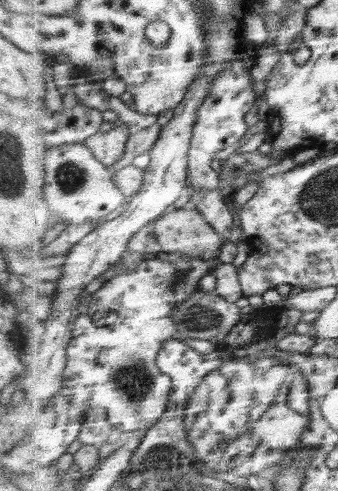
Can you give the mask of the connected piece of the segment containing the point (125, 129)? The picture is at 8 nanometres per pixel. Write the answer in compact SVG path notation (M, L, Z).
M119 123L111 131L100 131L84 144L92 147L97 157L110 167L124 158L126 144L134 130L126 123Z

